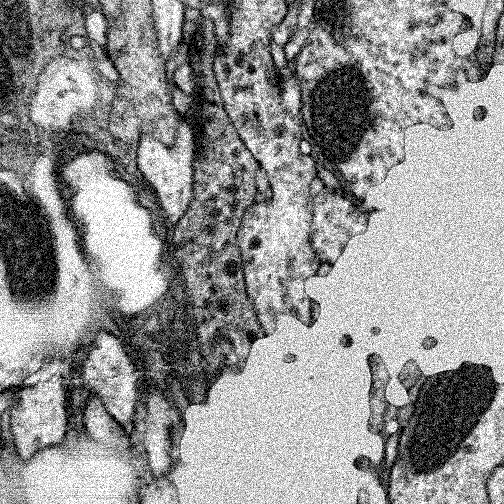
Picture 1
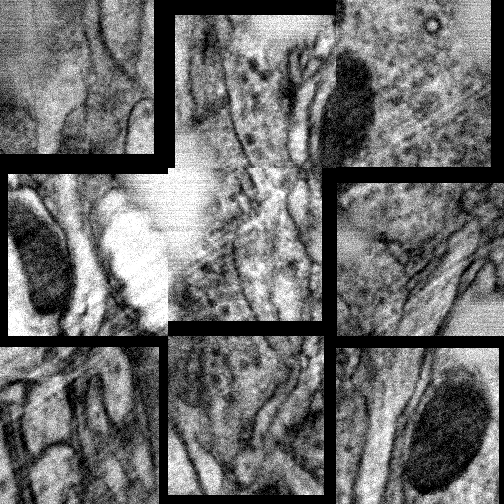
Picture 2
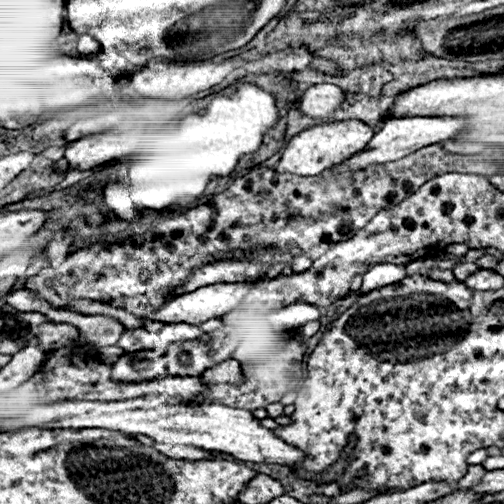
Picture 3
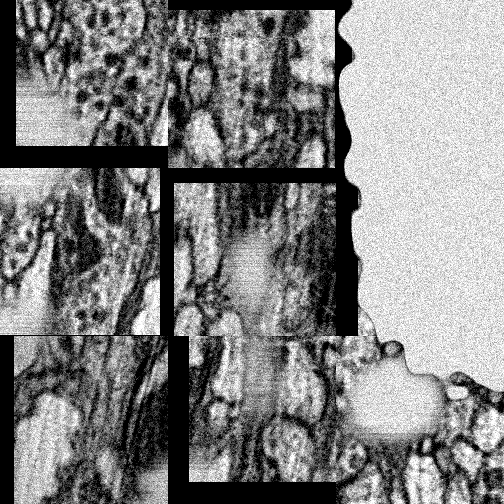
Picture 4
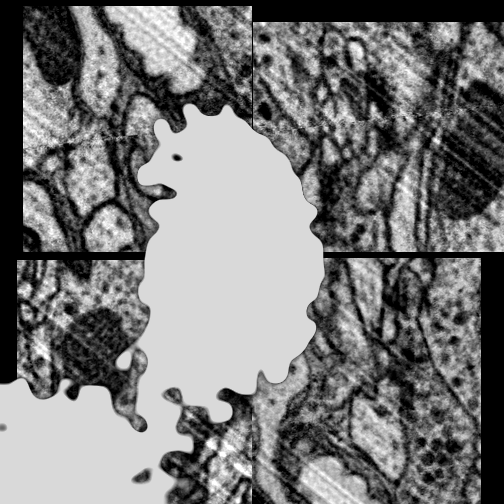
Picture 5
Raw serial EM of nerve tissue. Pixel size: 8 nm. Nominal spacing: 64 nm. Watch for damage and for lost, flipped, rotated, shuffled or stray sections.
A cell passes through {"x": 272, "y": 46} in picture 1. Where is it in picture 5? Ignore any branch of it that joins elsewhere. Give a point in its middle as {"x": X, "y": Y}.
{"x": 28, "y": 316}

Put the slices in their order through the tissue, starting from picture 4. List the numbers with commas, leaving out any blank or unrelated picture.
4, 3, 2, 5, 1

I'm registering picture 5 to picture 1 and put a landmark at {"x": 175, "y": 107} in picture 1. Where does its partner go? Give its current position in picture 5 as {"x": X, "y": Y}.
{"x": 383, "y": 368}

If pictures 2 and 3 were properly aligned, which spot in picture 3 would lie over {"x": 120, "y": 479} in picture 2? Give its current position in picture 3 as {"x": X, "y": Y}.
{"x": 15, "y": 167}

